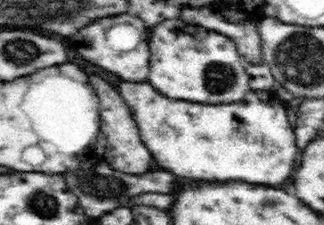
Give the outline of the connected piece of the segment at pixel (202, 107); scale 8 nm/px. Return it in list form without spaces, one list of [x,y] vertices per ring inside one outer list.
[[[147,82],[125,83],[121,93],[129,99],[133,113],[137,115],[145,145],[153,151],[153,157],[163,165],[171,167],[177,175],[187,177],[211,177],[211,179],[241,179],[247,183],[261,185],[283,185],[292,179],[300,146],[297,143],[296,128],[288,118],[284,102],[273,89],[258,90],[250,88],[238,102],[219,105],[171,101],[157,93]]]

